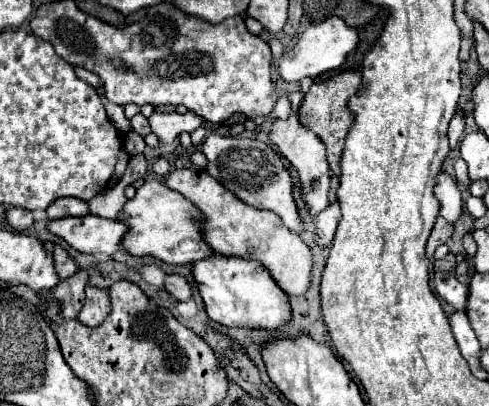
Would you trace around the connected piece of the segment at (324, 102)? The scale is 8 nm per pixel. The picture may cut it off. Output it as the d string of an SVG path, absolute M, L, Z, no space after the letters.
M345 71L345 73L331 77L329 81L317 81L311 85L311 89L305 95L301 109L299 109L301 123L305 127L309 127L315 135L319 135L323 139L323 143L327 145L329 167L333 169L333 173L337 177L341 175L343 145L345 145L347 133L351 131L351 125L355 121L355 113L351 113L351 109L349 109L349 99L359 91L359 87L361 87L361 73L359 71Z

